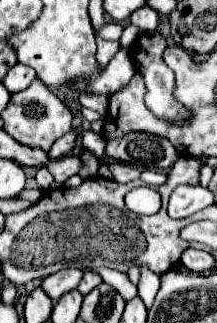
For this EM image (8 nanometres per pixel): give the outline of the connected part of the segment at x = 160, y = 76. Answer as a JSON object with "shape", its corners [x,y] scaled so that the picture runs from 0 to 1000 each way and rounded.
{"shape":[[[659,102],[631,115],[631,127],[594,146],[604,183],[622,183],[622,214],[631,226],[659,232],[659,251],[673,263],[668,322],[733,365],[760,365],[797,387],[843,387],[880,359],[880,347],[843,331],[802,303],[806,248],[797,220],[760,198],[742,164],[770,146],[770,121],[742,115],[733,102]]]}

